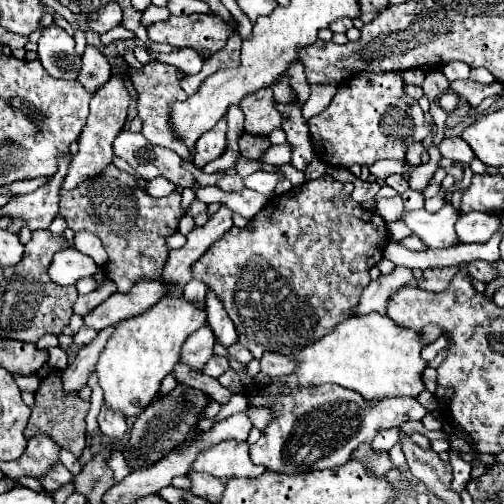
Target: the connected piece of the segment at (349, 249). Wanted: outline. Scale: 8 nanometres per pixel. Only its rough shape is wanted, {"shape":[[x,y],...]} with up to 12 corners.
{"shape":[[325,174],[191,268],[239,344],[297,354],[351,318],[391,240]]}

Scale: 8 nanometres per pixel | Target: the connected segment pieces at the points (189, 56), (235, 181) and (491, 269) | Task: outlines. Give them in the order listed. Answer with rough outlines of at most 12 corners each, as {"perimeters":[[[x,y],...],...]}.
{"perimeters":[[[145,42],[151,56],[173,64],[187,74],[197,74],[203,58],[193,48],[179,48],[171,54],[155,52]],[[223,176],[217,186],[223,192],[245,188],[241,176]],[[473,260],[467,272],[481,280],[491,282],[499,276],[493,262]]]}

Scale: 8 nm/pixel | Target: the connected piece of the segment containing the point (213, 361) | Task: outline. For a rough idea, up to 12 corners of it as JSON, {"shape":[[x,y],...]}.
{"shape":[[213,356],[203,374],[219,378],[227,368],[225,356]]}

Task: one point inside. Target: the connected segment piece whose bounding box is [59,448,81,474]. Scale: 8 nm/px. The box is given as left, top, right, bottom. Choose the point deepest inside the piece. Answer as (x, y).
(66, 458)

